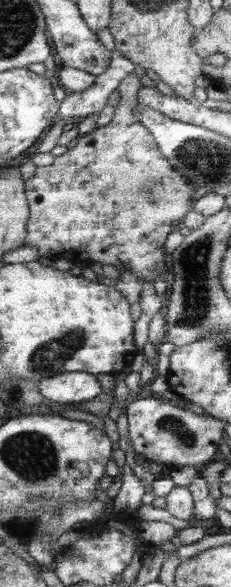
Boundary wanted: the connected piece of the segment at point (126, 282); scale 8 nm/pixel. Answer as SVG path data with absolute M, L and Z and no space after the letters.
M134 72L126 77L118 89L122 99L114 110L113 119L107 125L84 134L74 148L55 157L52 164L37 168L33 178L26 181L30 217L24 245L35 248L38 258L51 261L62 258L73 264L95 262L115 266L120 271L116 288L133 305L141 301L145 285L155 283L159 275L163 275L169 285L173 283L169 278L171 269L167 263L170 258L165 243L173 229L181 227L194 210L191 203L198 189L193 181L173 167L148 126L135 116L141 86L141 79Z

